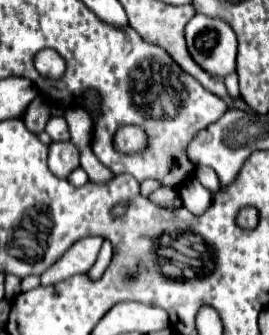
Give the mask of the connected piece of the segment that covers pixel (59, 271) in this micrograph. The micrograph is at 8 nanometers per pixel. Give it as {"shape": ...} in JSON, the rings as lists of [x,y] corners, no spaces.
{"shape":[[[98,236],[80,238],[76,244],[72,244],[68,248],[68,252],[52,268],[48,268],[40,276],[40,284],[42,286],[52,286],[56,282],[64,282],[70,276],[86,274],[92,268],[92,264],[96,262],[96,256],[98,256],[98,250],[100,250],[102,242],[104,240],[98,238]]]}

